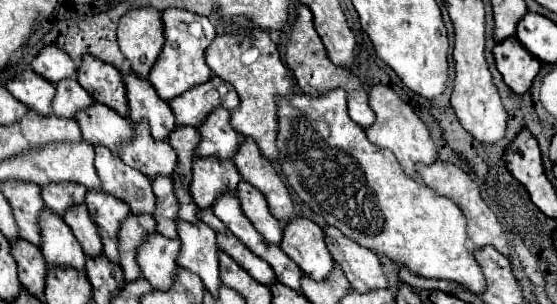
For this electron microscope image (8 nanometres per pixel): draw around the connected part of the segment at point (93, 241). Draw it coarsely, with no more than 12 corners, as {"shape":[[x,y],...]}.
{"shape":[[71,205],[65,223],[89,257],[103,253],[85,205]]}

